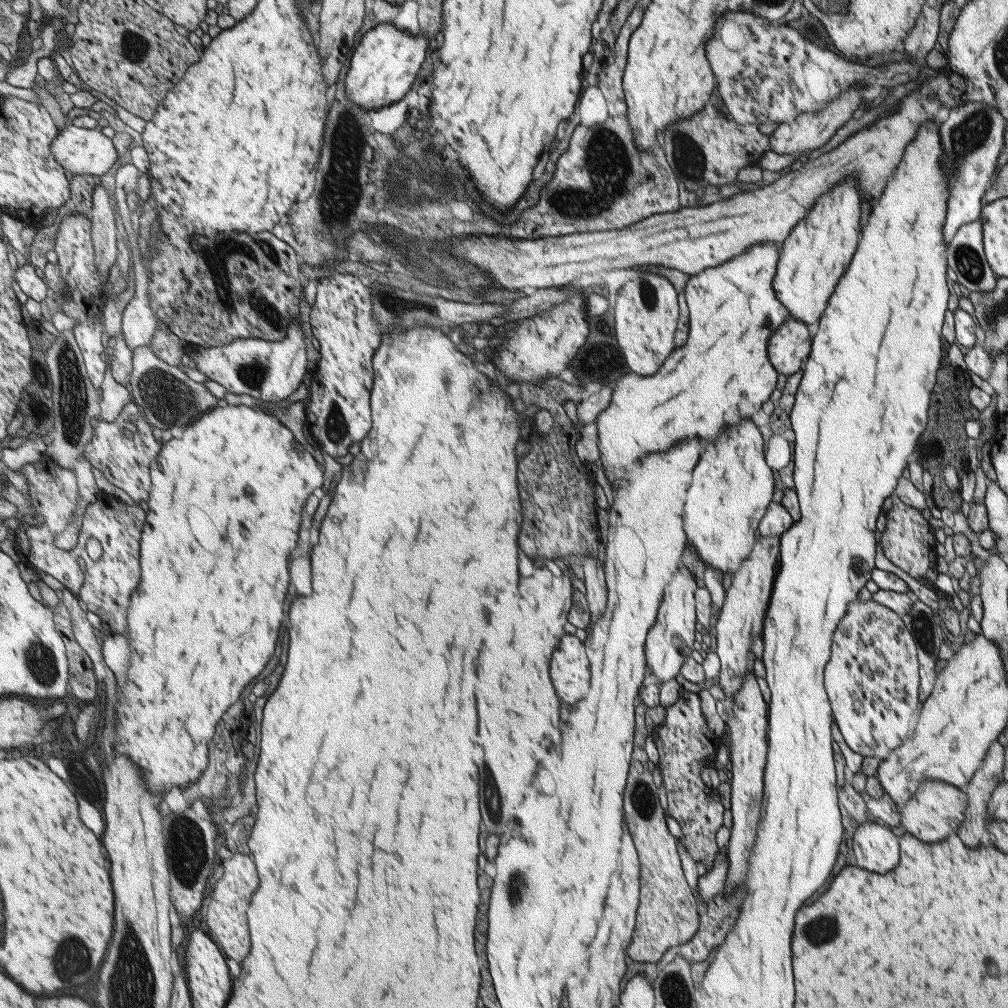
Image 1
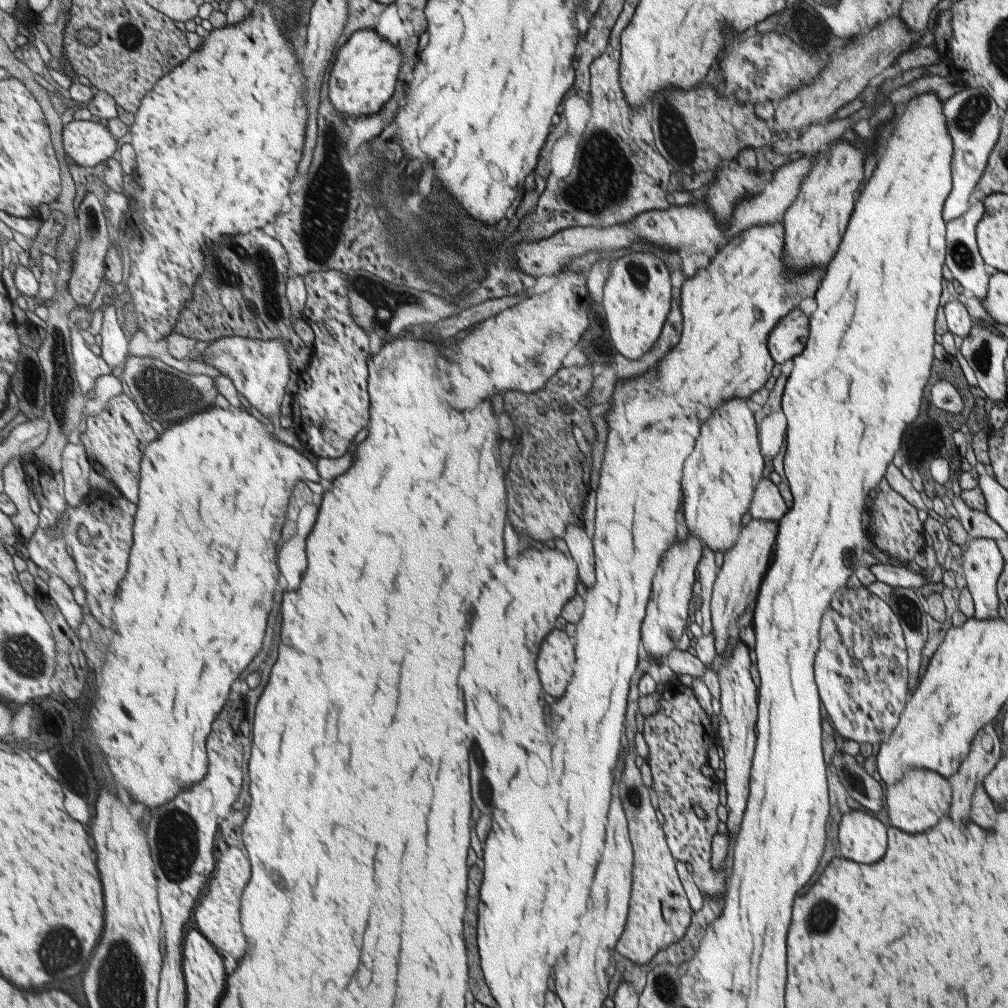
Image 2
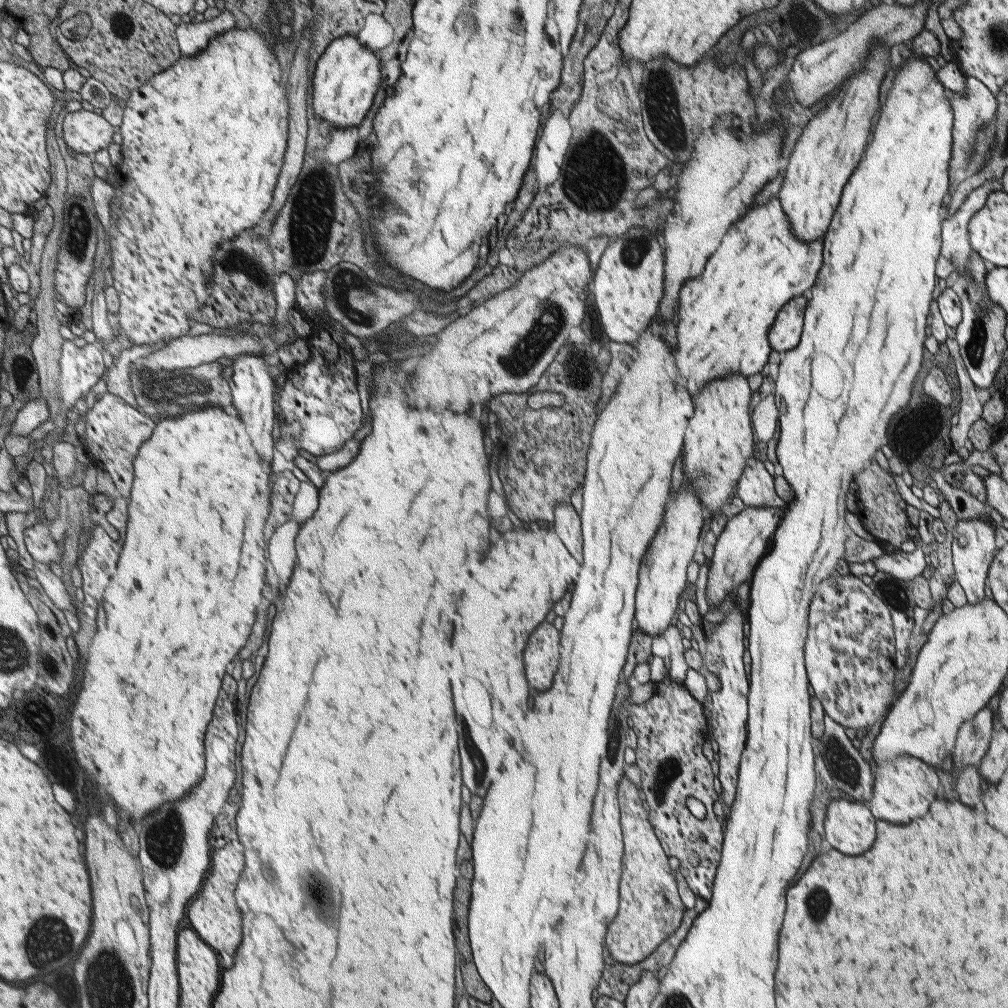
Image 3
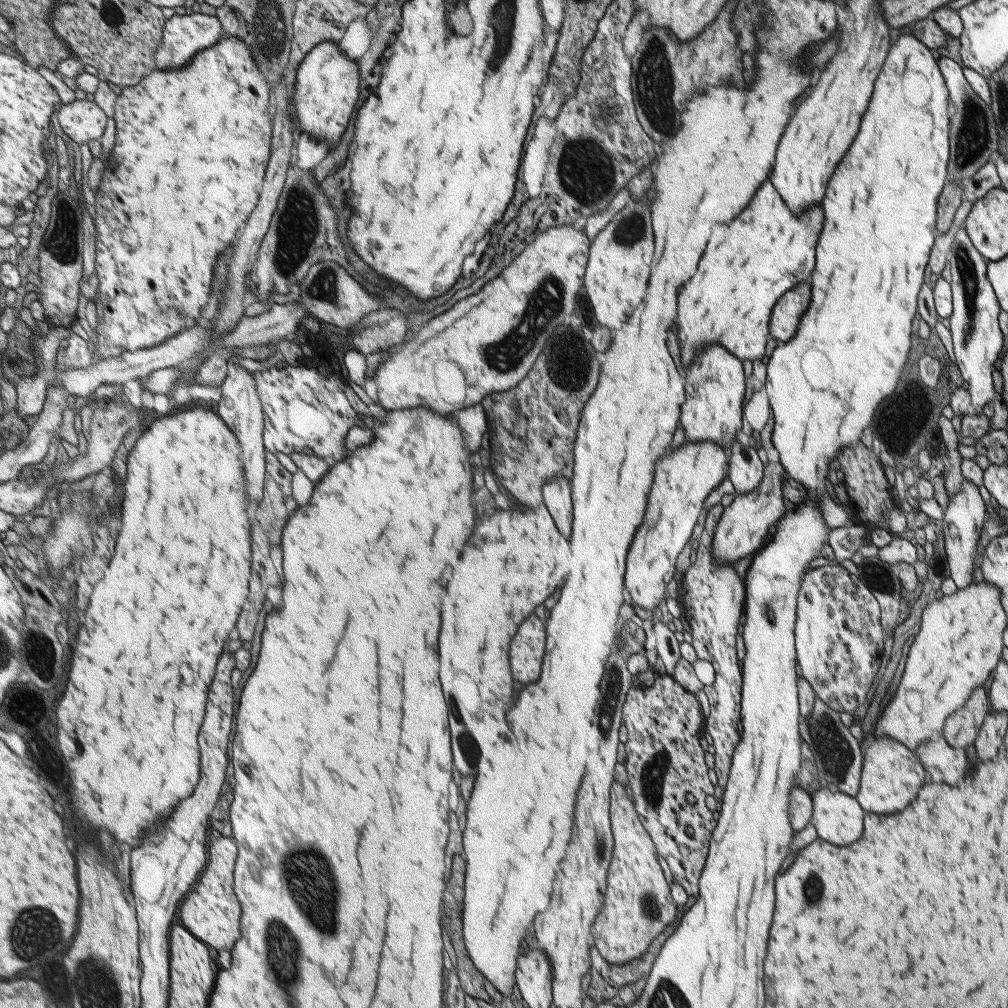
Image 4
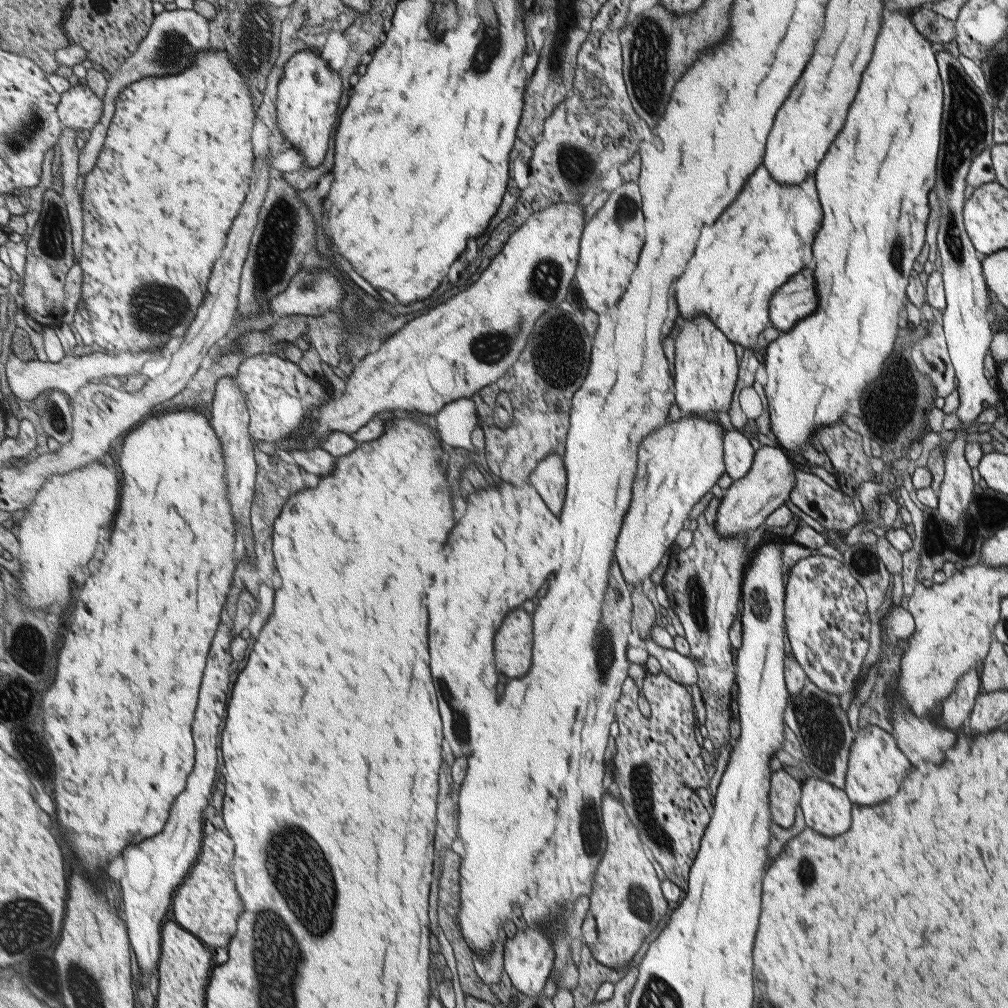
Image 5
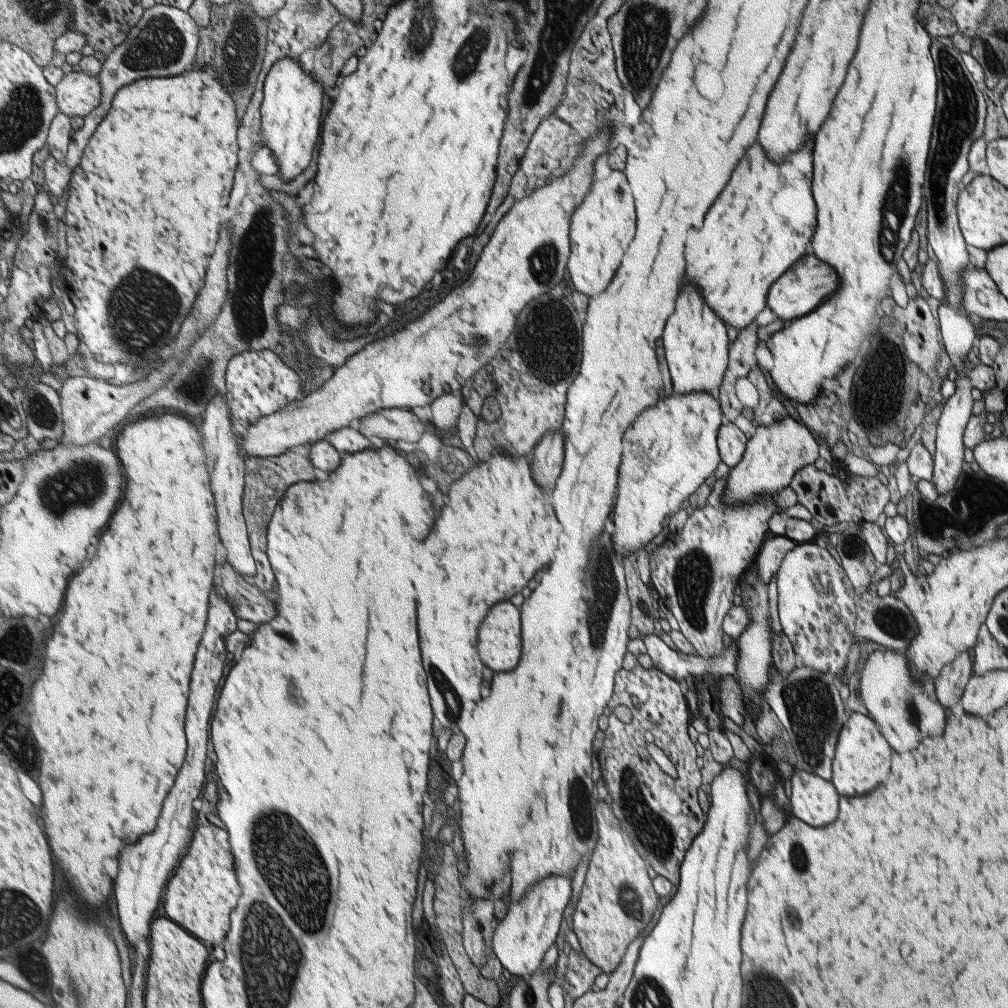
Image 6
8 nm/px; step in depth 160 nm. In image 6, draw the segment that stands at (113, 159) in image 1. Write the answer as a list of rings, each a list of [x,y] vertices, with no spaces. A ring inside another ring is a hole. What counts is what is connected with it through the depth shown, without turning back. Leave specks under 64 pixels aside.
[[[71,71],[56,87],[60,112],[89,116],[102,103],[102,84],[97,76]]]

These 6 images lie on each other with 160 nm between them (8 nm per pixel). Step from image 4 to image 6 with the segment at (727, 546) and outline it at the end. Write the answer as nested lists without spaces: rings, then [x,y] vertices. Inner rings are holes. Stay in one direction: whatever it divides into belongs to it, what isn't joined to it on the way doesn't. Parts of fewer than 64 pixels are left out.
[[[782,416],[771,425],[763,426],[755,421],[755,434],[746,440],[741,460],[729,468],[727,491],[723,494],[725,504],[741,505],[755,503],[758,496],[774,496],[790,482],[792,474],[806,464],[813,464],[819,458],[817,442],[807,426],[792,417]]]

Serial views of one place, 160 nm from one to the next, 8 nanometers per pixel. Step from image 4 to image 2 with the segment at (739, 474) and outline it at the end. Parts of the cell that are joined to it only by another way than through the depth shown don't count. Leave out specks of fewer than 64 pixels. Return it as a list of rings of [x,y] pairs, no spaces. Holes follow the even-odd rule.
[[[763,478],[754,488],[752,505],[749,506],[751,519],[778,522],[788,508],[775,484],[769,478]]]

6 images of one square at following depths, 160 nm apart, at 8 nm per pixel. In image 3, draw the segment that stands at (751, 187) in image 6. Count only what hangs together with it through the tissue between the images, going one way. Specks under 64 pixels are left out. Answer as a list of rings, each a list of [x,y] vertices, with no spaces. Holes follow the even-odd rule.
[[[777,197],[770,198],[765,204],[752,207],[737,226],[731,224],[725,234],[733,234],[717,254],[713,262],[704,266],[700,280],[685,282],[677,292],[679,298],[675,315],[676,345],[670,351],[673,364],[665,366],[669,379],[685,388],[691,399],[710,380],[721,378],[726,374],[757,374],[767,362],[771,351],[767,332],[773,324],[779,309],[793,296],[803,294],[807,288],[812,289],[821,266],[823,265],[823,246],[821,240],[801,242],[790,230],[787,217],[782,211]]]

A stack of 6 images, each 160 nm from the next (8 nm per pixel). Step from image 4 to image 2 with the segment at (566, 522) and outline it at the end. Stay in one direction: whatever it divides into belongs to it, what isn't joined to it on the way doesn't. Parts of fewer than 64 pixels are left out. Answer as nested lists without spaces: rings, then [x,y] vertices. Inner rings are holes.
[[[567,525],[562,540],[575,562],[580,587],[592,586],[596,579],[593,572],[594,552],[583,528]]]

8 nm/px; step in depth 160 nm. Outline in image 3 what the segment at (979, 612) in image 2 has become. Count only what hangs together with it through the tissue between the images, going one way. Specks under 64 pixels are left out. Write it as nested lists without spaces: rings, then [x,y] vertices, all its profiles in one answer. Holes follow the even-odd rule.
[[[967,519],[963,521],[957,520],[953,526],[953,540],[951,546],[951,558],[954,571],[954,580],[960,584],[964,590],[966,601],[969,604],[975,604],[985,598],[985,578],[987,569],[993,560],[995,544],[993,543],[994,530],[991,529],[990,523],[987,521],[979,521],[979,519]]]

